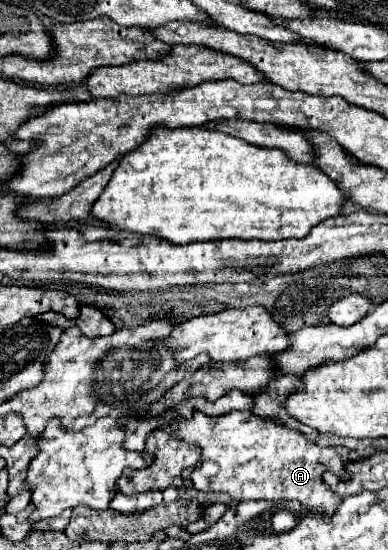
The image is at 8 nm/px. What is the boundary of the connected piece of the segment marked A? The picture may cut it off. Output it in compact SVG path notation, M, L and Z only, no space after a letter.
M195 410L189 418L179 418L177 424L165 422L161 428L177 432L185 442L201 446L201 462L190 474L197 490L227 492L235 500L299 500L309 512L321 510L325 518L341 502L341 498L331 498L333 490L323 482L323 472L345 472L339 452L331 446L319 446L305 434L269 422L263 416L239 410L223 416L207 416Z

